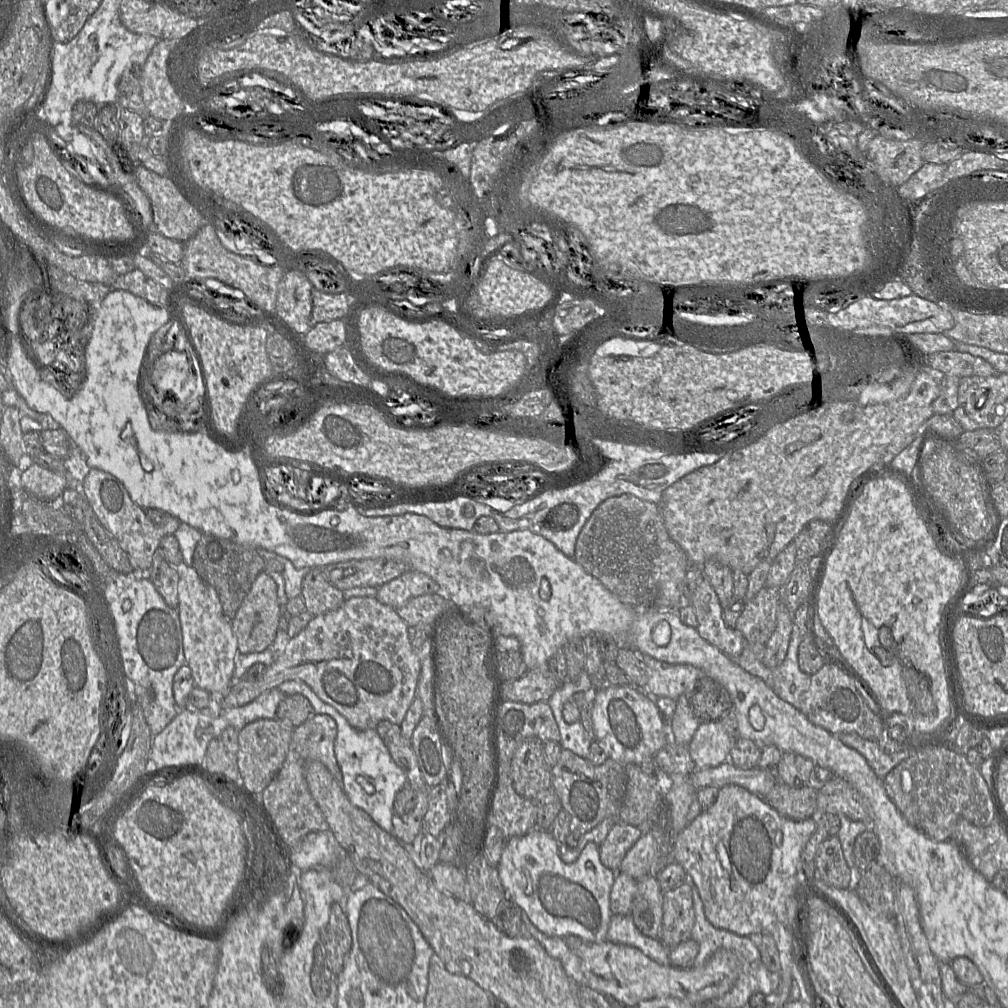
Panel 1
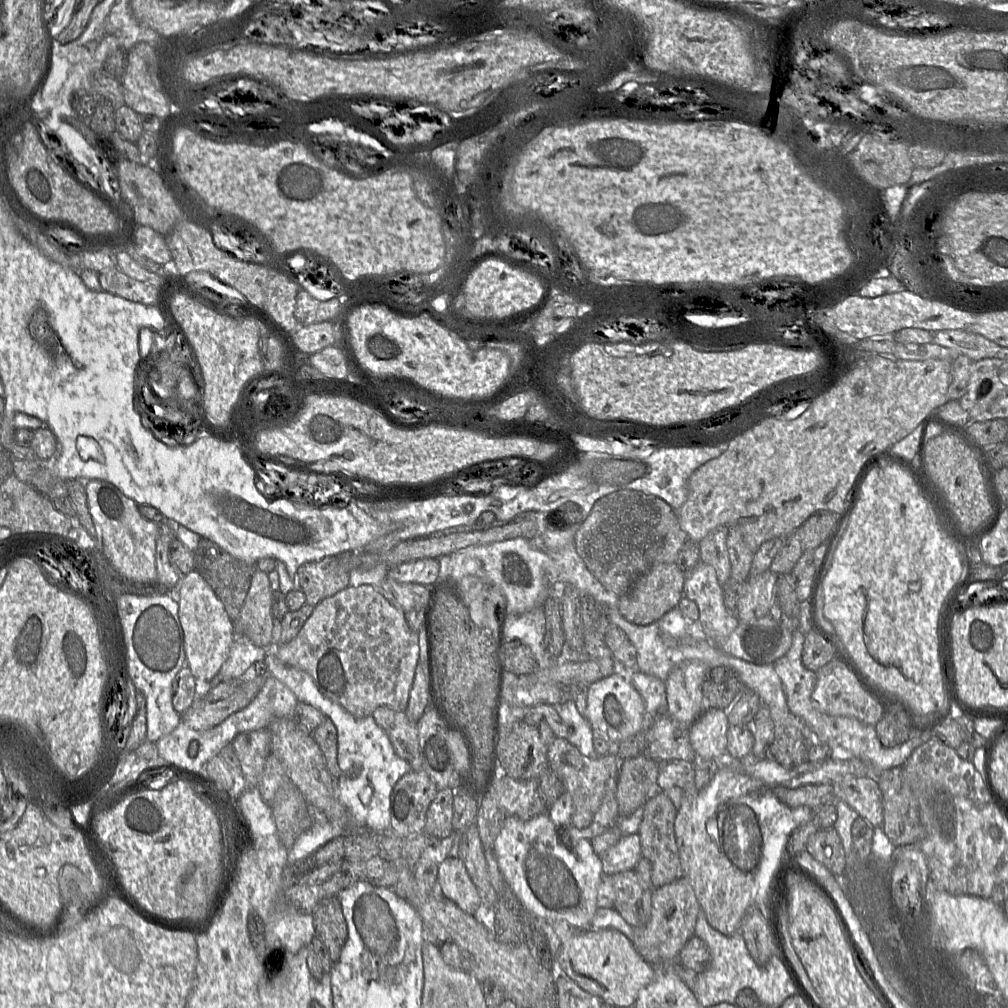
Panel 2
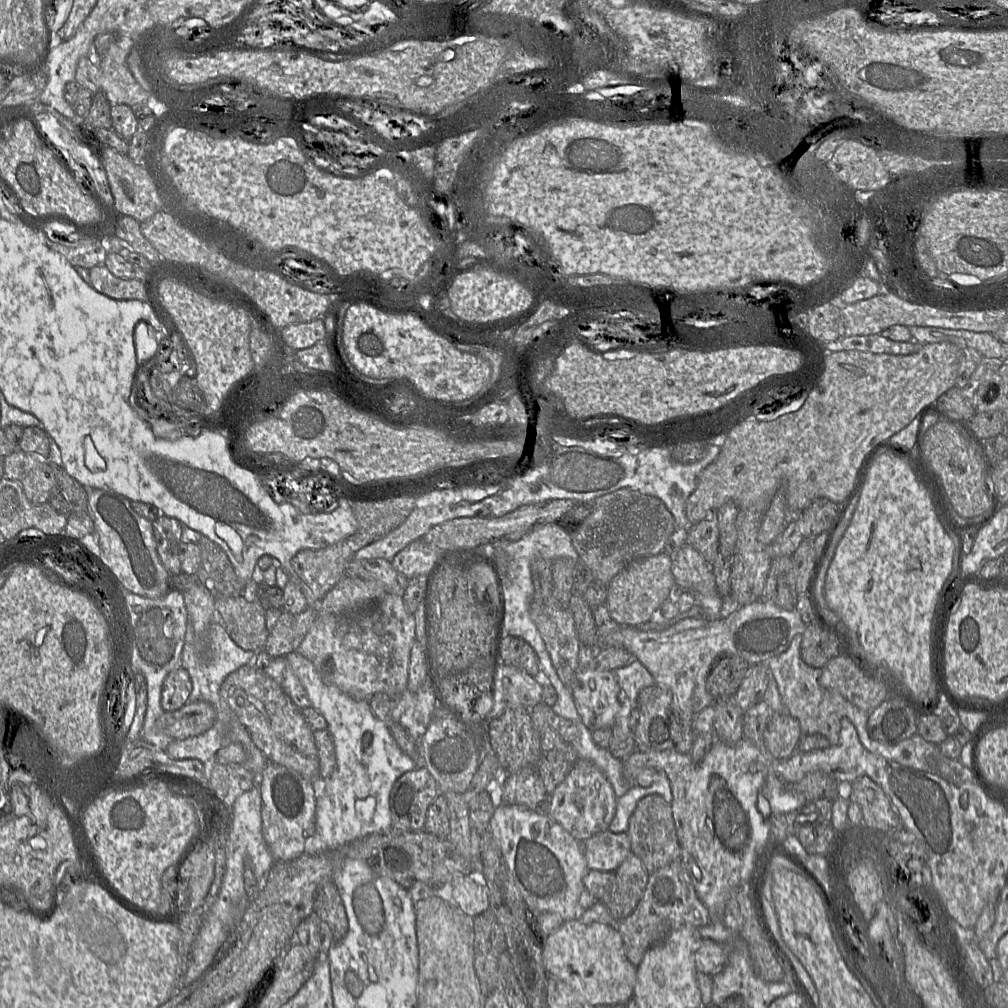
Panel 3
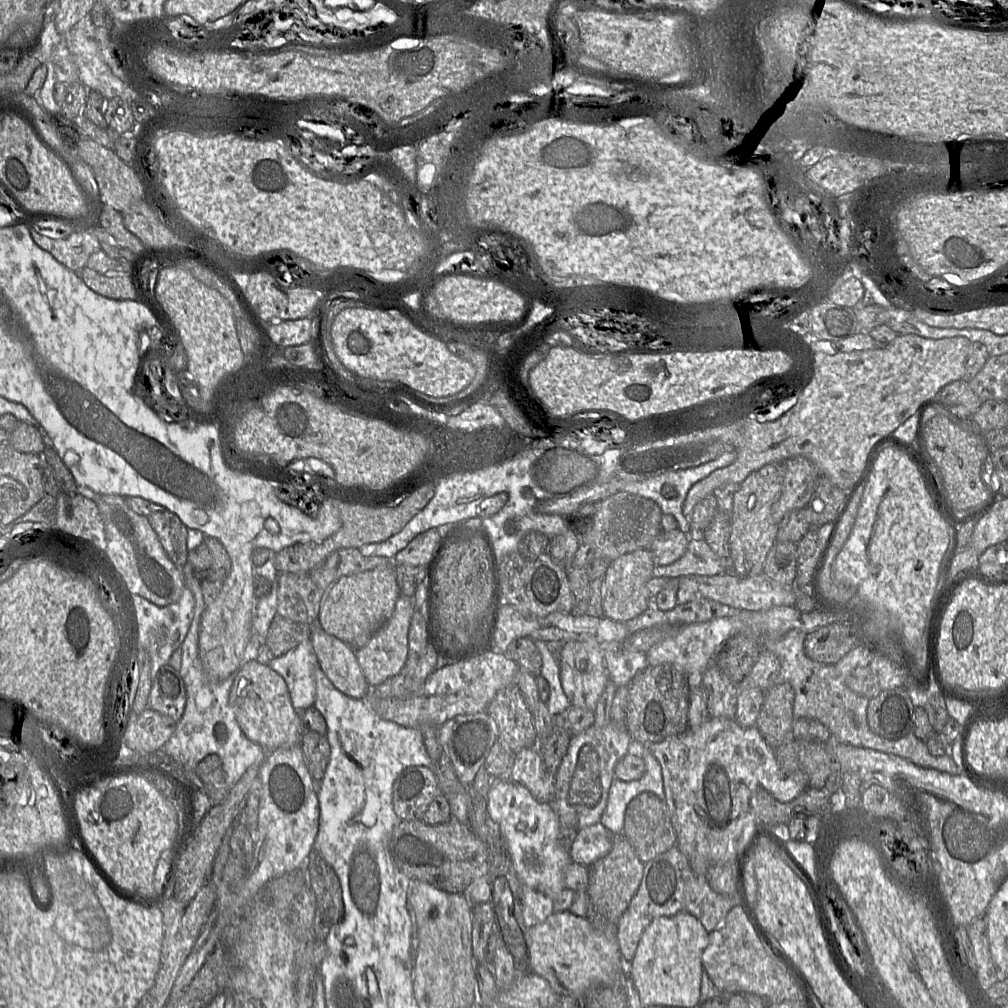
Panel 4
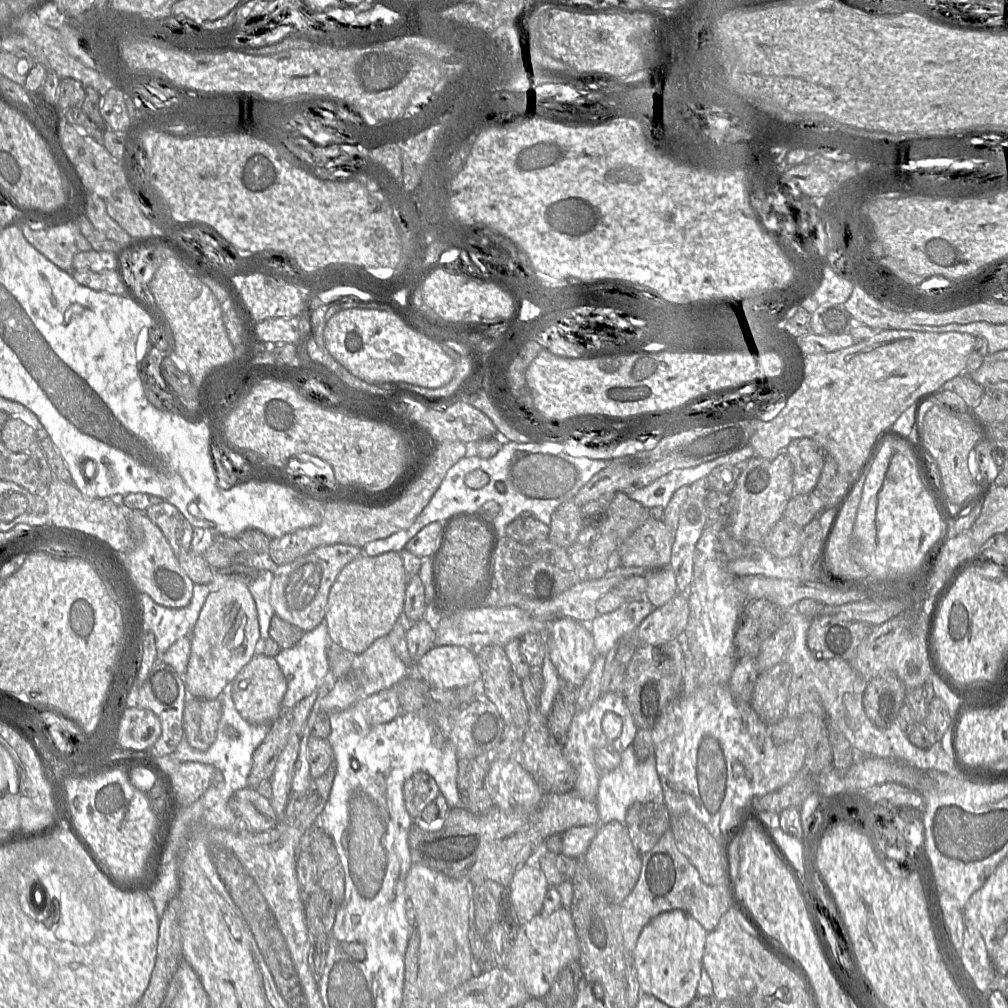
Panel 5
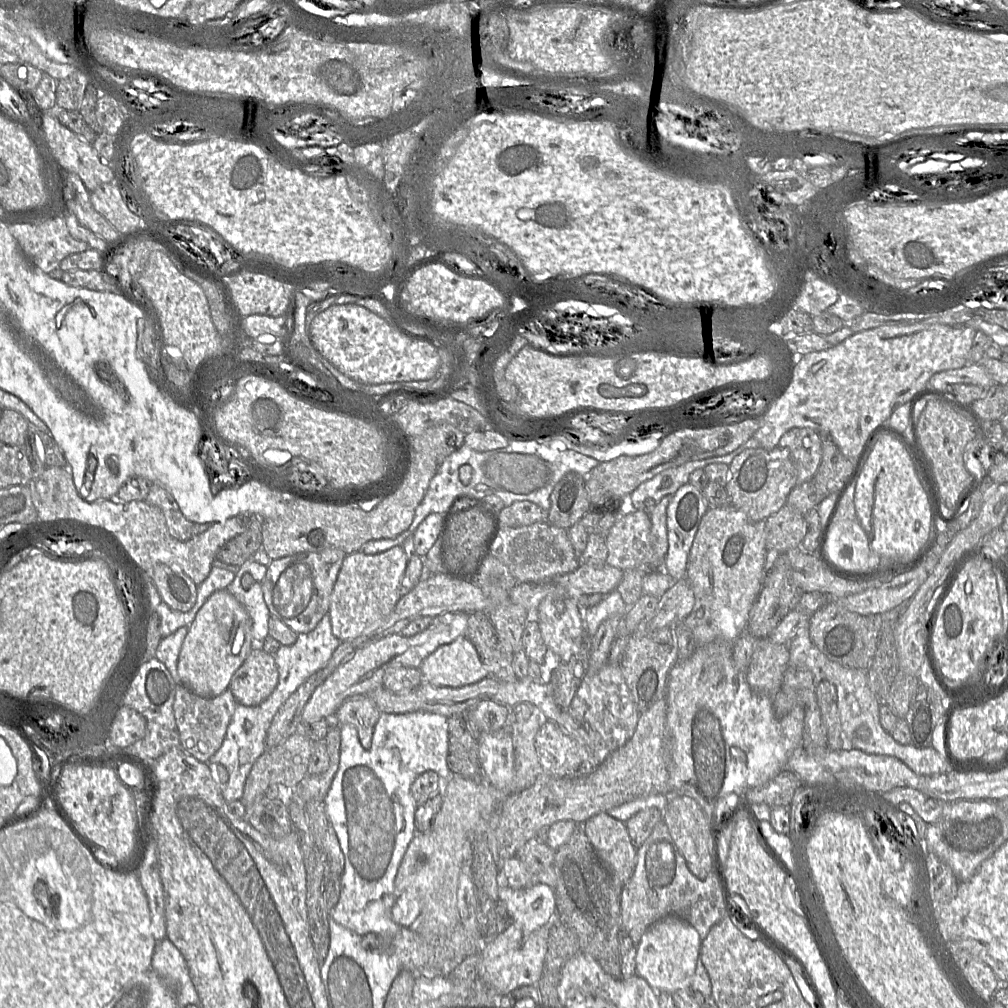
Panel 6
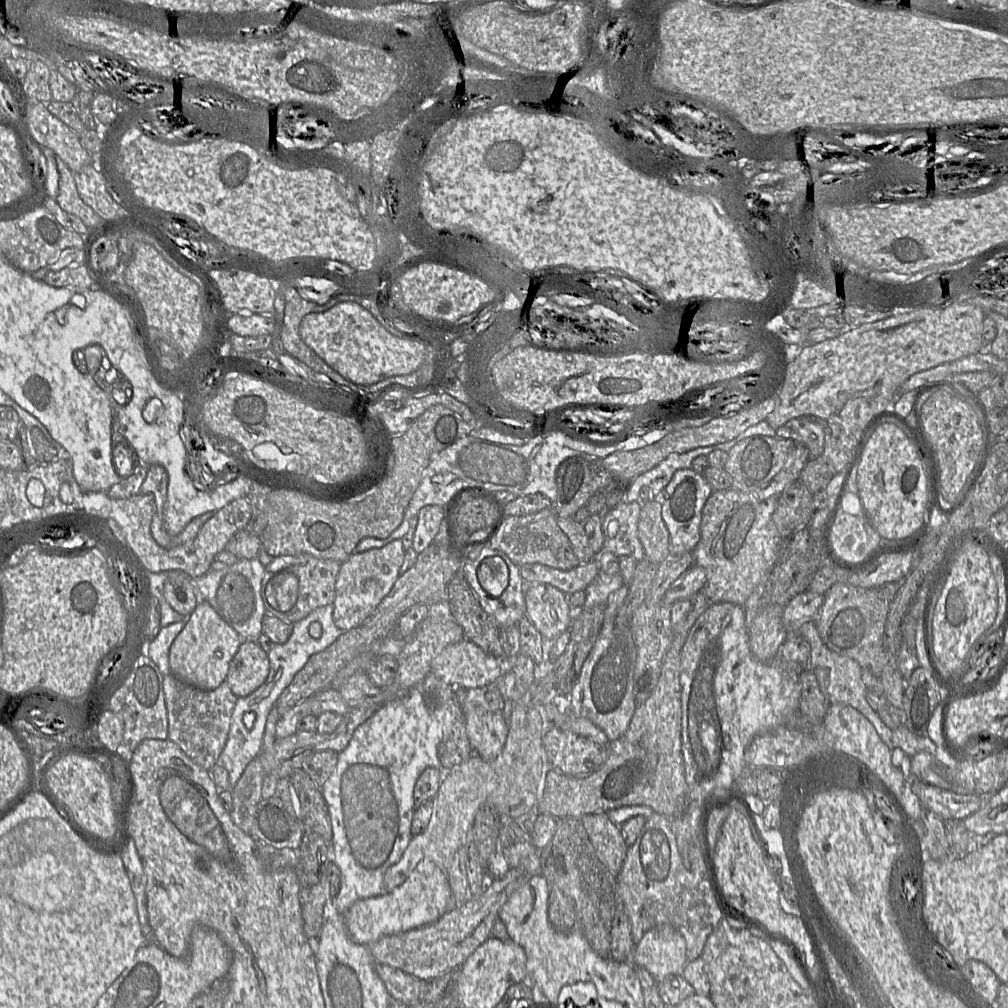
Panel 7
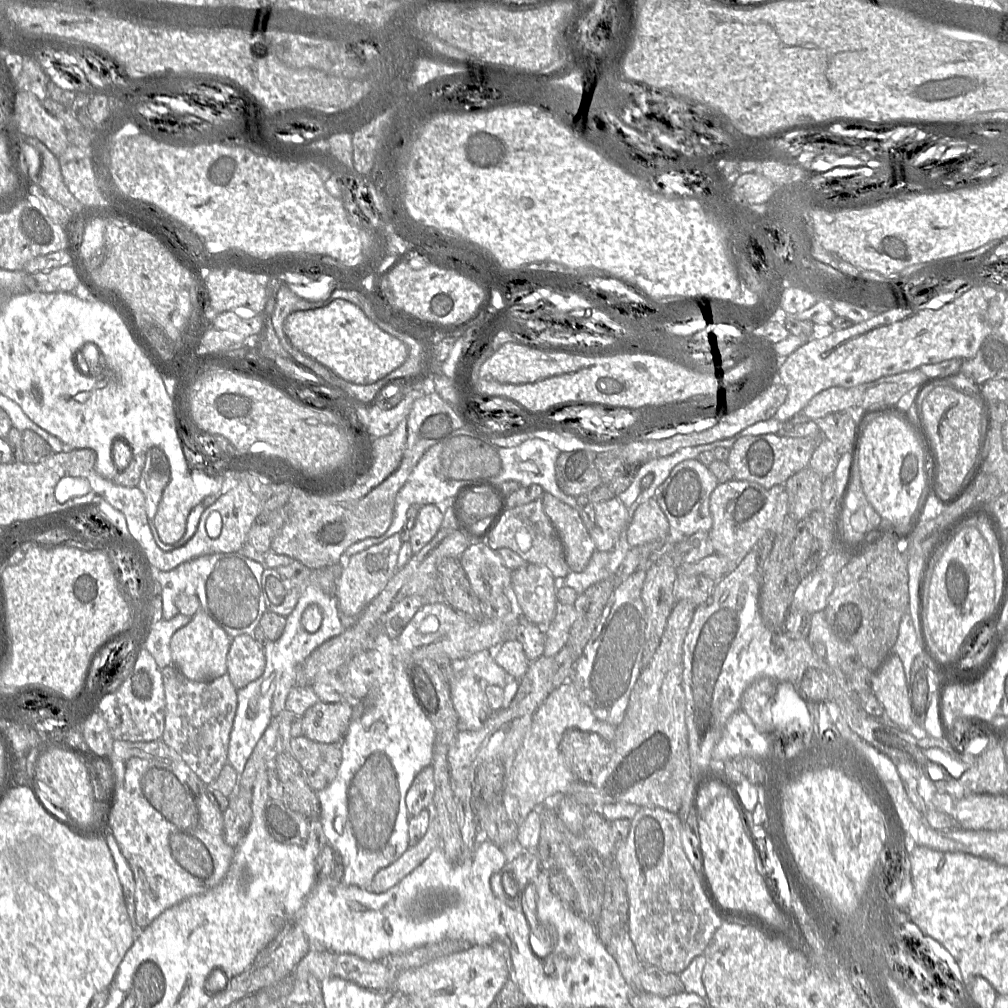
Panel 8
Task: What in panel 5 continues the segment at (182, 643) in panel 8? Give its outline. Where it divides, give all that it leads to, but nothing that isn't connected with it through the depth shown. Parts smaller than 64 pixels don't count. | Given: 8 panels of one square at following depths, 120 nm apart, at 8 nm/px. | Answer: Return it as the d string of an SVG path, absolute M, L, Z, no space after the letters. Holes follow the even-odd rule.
M226 580L222 587L208 594L191 631L190 655L183 676L188 695L217 699L255 655L258 639L257 611L248 584L244 580Z

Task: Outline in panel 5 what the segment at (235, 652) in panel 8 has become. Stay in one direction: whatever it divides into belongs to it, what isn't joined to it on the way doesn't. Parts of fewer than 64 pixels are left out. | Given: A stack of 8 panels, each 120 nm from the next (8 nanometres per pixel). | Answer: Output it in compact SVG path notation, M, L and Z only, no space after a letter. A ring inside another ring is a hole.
M263 653L255 654L236 675L230 683L230 687L232 700L237 711L251 724L271 724L283 711L281 702L287 689L287 682L275 657L269 657Z

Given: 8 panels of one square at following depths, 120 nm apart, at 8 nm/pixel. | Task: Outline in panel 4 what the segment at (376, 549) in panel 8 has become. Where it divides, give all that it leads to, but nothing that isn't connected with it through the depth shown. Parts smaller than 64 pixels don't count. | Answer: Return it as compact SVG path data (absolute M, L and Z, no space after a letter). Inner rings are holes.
M394 562L373 570L342 576L324 593L318 614L318 625L354 651L365 646L392 616L401 595Z

